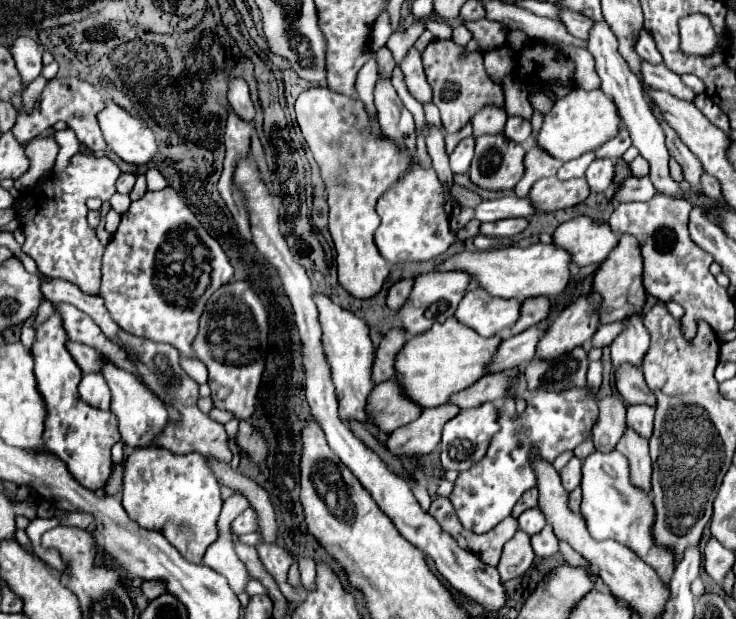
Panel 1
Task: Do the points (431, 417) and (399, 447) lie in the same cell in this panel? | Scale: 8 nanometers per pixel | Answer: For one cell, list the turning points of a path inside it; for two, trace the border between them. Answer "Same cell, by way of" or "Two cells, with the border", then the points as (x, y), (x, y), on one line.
Same cell, by way of (397, 445)

